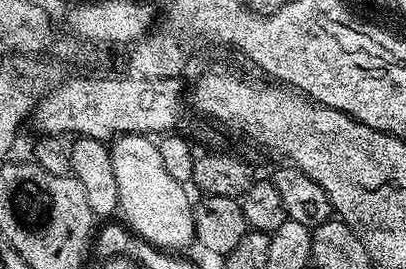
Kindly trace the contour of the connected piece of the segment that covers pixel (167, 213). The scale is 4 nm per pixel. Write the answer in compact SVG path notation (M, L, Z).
M121 135L110 148L122 222L147 243L172 253L182 252L195 234L193 199L187 196L188 188L173 181L173 176L165 170L158 142L146 135Z

